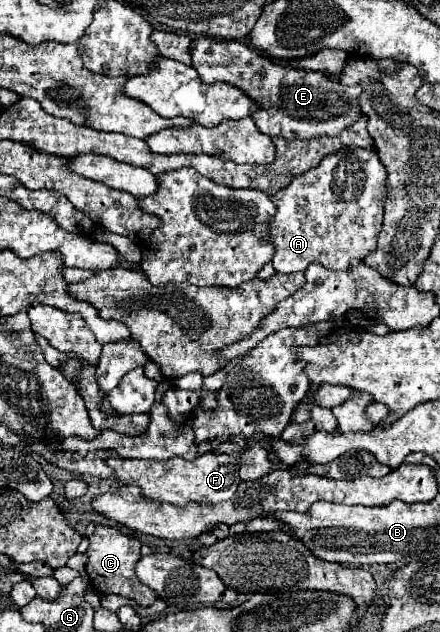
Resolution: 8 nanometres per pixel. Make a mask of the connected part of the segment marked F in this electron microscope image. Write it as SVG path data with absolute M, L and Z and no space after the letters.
M204 453L198 455L192 461L186 459L168 459L168 461L156 461L156 459L122 459L122 457L110 457L106 461L112 469L116 479L120 479L124 485L138 485L142 489L142 495L160 503L220 503L228 501L238 485L238 465L234 459L230 459L226 453Z

